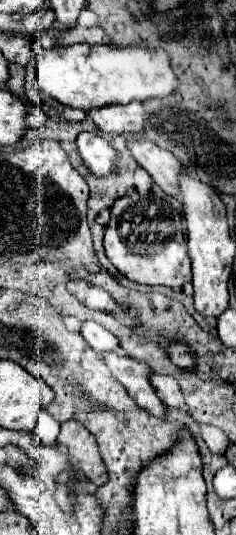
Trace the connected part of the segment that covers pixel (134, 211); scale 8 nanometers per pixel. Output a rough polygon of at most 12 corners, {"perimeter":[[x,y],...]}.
{"perimeter":[[153,194],[111,208],[105,252],[129,280],[191,282],[181,214]]}

